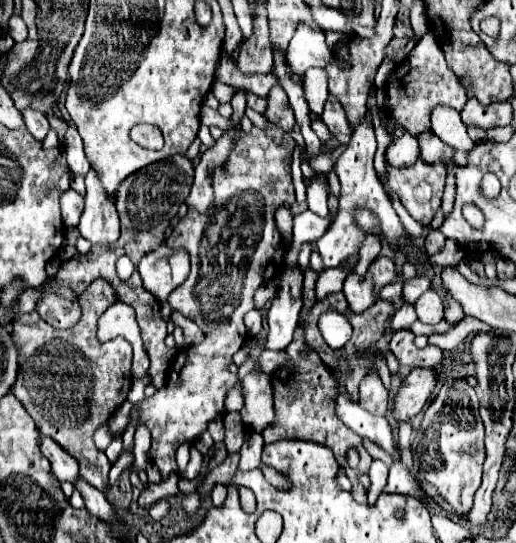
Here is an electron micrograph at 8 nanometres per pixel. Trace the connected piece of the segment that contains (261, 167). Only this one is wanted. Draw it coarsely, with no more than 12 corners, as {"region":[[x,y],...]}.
{"region":[[252,128],[166,240],[206,340],[140,404],[162,478],[226,414],[256,288],[284,258],[294,138]]}

